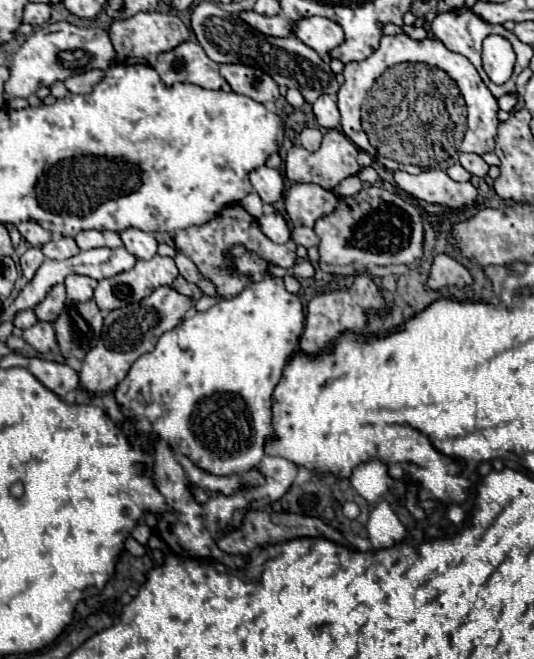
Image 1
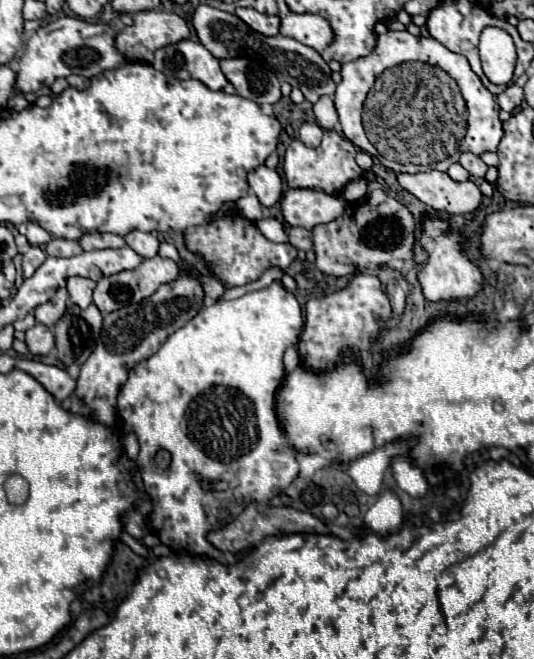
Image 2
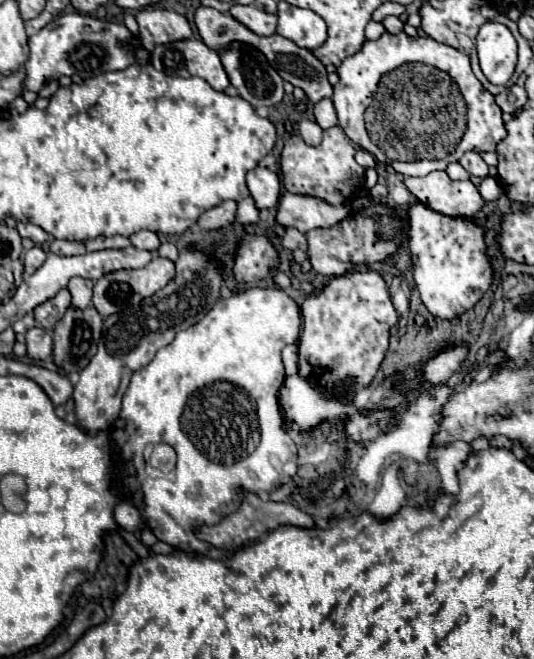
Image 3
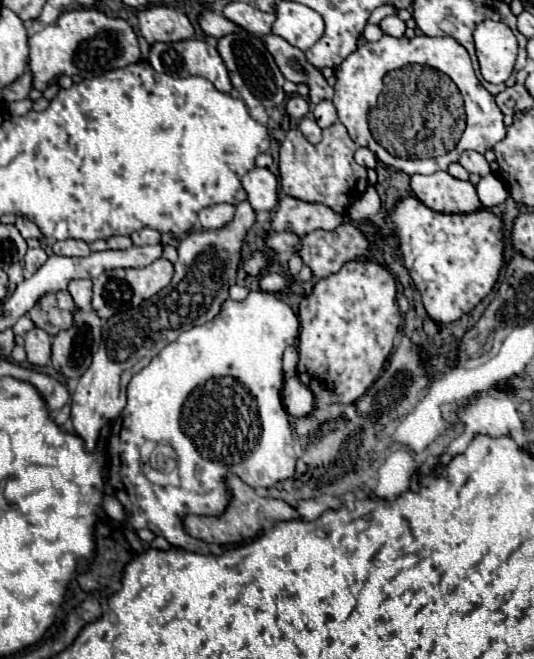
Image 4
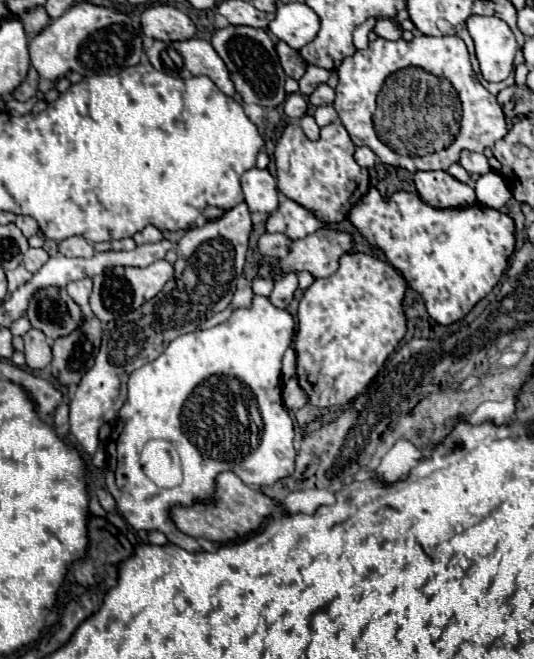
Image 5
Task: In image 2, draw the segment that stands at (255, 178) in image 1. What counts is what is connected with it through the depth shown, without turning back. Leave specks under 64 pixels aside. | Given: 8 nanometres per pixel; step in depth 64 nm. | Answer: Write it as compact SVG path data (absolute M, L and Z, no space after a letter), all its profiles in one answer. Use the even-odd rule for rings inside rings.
M258 166L256 170L248 172L248 184L262 206L274 206L282 196L282 178L268 166Z

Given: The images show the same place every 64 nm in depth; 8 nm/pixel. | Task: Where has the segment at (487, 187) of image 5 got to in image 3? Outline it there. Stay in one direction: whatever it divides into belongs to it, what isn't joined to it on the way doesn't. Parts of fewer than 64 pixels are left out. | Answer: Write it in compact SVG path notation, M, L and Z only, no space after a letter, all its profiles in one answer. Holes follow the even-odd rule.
M484 178L478 190L480 190L480 194L486 202L494 202L502 194L502 190L498 186L498 180L494 180L494 178Z

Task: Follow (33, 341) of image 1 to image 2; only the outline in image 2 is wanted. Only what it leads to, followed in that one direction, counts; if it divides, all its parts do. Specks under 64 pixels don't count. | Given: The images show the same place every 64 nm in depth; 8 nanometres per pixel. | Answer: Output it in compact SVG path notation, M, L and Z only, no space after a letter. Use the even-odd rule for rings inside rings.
M36 324L30 330L26 330L26 344L36 356L44 356L54 348L54 334L48 326Z

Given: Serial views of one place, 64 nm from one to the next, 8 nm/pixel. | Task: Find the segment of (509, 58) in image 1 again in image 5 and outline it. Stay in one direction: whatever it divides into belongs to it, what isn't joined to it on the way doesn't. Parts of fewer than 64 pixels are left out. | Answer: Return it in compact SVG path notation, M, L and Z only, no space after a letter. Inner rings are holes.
M472 16L472 20L468 20L468 30L476 44L476 58L484 80L506 80L512 72L514 54L518 48L508 24L492 16Z

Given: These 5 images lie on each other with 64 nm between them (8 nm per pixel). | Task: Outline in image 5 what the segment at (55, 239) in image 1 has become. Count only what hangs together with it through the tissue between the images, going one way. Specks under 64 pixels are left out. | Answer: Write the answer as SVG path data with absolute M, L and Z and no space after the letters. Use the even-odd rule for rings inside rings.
M74 236L74 238L66 238L58 244L58 252L64 254L64 256L82 256L82 258L88 258L94 254L94 248L92 244L88 244L84 238L80 236Z

